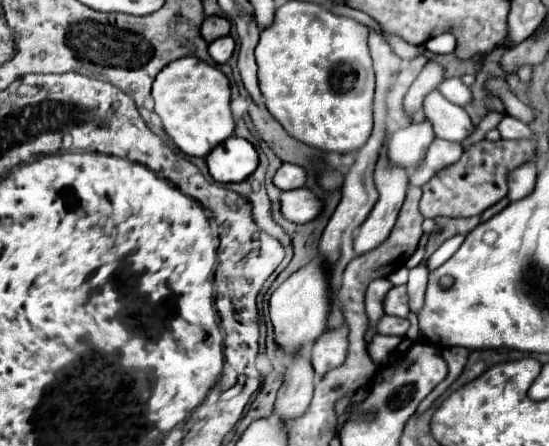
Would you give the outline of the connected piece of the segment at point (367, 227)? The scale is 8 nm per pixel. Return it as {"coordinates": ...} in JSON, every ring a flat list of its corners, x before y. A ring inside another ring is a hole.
{"coordinates":[[383,152,383,156,379,158,379,162,377,162,377,166,375,166,375,186,377,186,377,192,379,192,379,200,377,200,377,204,373,206,371,214,367,216,367,220,359,226,359,232,357,232,355,242,353,242,353,248,355,248,355,254,357,254,357,256,375,250,375,248,377,248,379,244,383,244,383,242,387,240,387,236,391,234,391,230,393,230,393,226,395,226,395,220,397,220,397,214,399,214,401,206,403,206,407,188,409,188,407,170,389,164,389,160,385,160,385,152]]}

